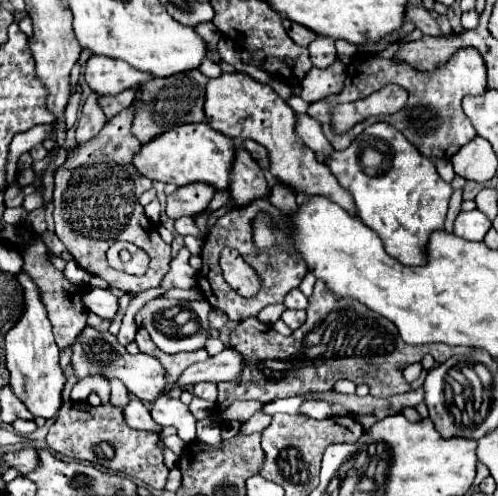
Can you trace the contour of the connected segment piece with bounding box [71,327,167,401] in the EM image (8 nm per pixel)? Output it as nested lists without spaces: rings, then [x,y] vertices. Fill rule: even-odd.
[[[85,327],[83,333],[79,335],[77,345],[73,345],[71,367],[75,371],[77,381],[89,377],[89,371],[91,371],[91,375],[107,377],[109,381],[119,379],[129,389],[129,393],[141,401],[155,401],[167,389],[167,377],[165,377],[163,365],[157,357],[147,355],[147,353],[129,355],[113,333],[101,333],[101,337],[97,337],[97,333],[93,333],[93,331],[95,331],[93,327]],[[87,331],[89,331],[89,337],[87,337]],[[79,345],[81,345],[81,353],[79,353]]]

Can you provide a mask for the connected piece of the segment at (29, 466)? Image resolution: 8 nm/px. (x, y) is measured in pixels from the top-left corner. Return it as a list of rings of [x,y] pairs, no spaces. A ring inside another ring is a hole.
[[[31,447],[31,449],[21,449],[21,451],[15,451],[15,453],[7,453],[3,457],[3,465],[5,467],[15,467],[21,475],[27,475],[31,471],[35,471],[37,463],[39,463],[39,455],[37,451]]]

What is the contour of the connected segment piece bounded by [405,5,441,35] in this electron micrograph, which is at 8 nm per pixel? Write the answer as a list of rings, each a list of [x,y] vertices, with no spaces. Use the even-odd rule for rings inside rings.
[[[407,5],[405,7],[405,21],[413,23],[417,29],[421,29],[427,35],[441,35],[435,19],[429,15],[427,9],[419,9],[415,5]]]

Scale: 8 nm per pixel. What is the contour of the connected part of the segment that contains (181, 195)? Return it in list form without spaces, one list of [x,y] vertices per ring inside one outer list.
[[[209,183],[183,185],[183,187],[177,187],[177,191],[173,191],[167,197],[165,211],[171,219],[183,217],[183,215],[195,215],[195,213],[207,209],[213,195],[215,195],[215,189],[211,189]]]

